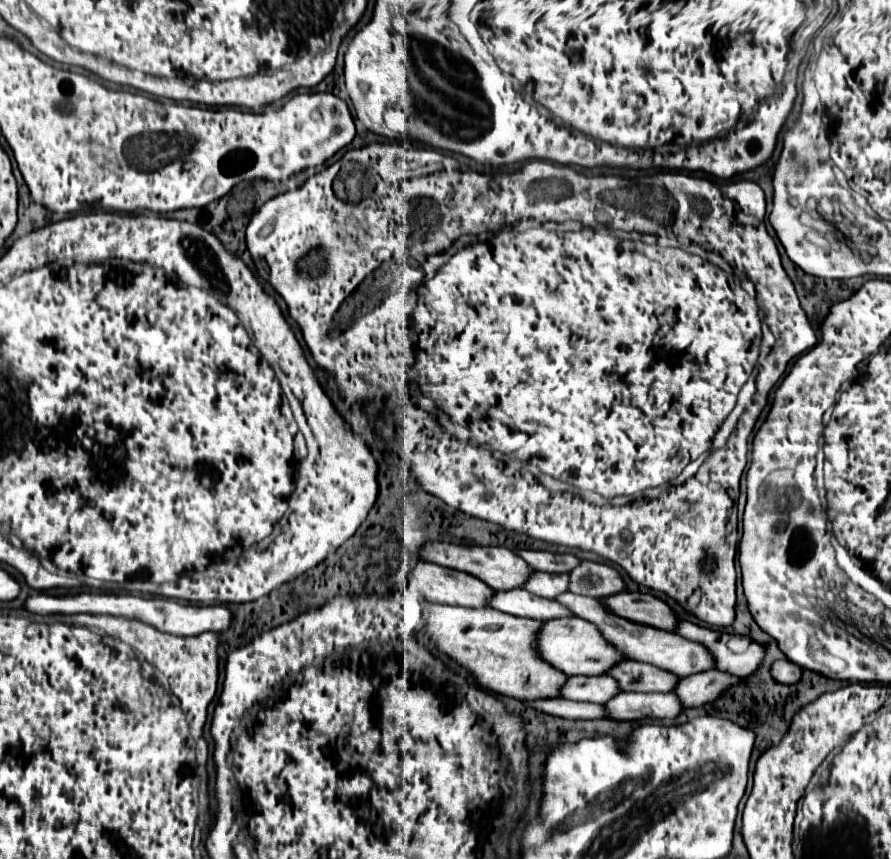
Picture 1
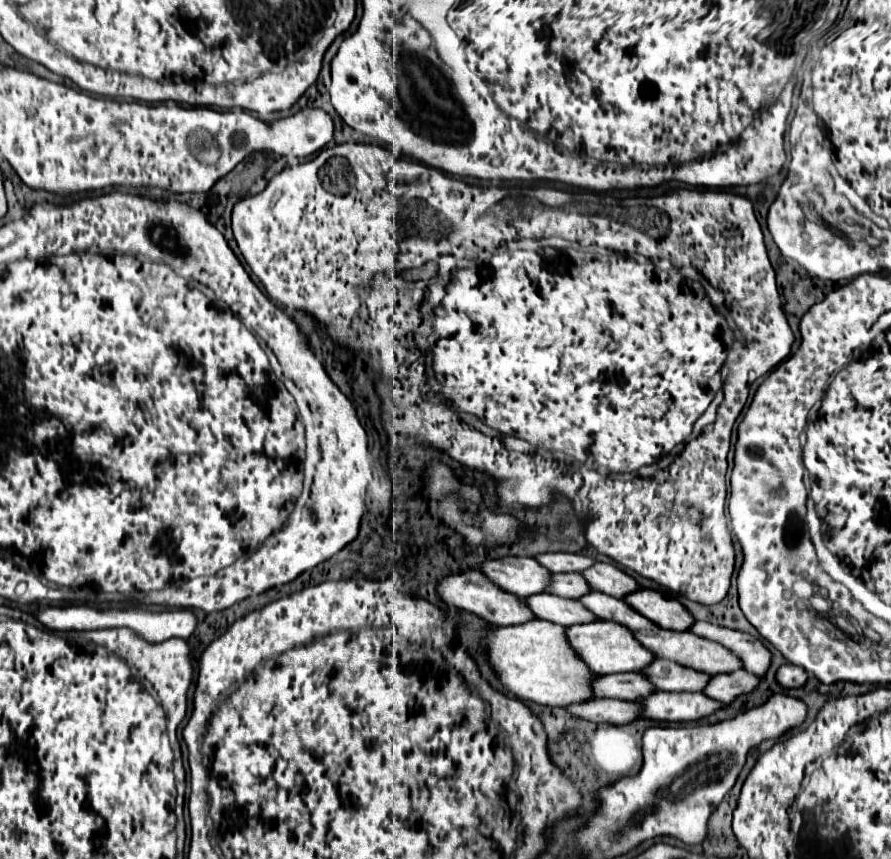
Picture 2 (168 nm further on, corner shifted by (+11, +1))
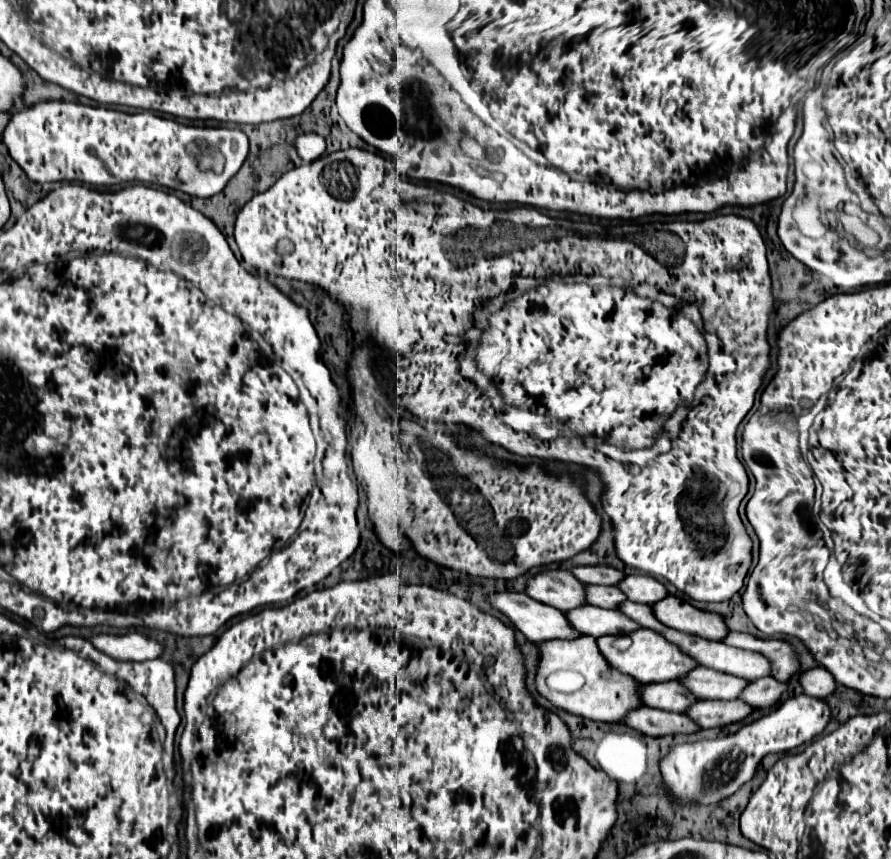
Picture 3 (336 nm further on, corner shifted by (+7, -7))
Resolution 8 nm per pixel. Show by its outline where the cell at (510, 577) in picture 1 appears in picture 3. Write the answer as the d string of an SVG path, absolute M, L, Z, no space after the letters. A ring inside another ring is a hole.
M544 569L532 575L526 583L526 595L556 607L560 611L568 611L586 603L586 585L566 569Z

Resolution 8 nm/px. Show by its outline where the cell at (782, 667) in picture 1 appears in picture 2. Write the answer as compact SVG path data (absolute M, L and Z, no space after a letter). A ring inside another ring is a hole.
M786 663L786 665L782 665L782 667L778 669L776 679L778 679L778 683L780 683L782 687L786 687L786 689L796 689L796 687L802 687L802 685L806 683L808 673L806 673L802 667L798 667L798 665Z

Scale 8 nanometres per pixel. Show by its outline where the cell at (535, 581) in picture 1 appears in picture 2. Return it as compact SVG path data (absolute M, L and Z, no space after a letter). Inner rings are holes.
M556 573L552 577L552 585L548 585L546 591L560 595L560 597L578 599L578 597L588 595L592 589L590 589L588 581L584 577L580 577L580 573Z

